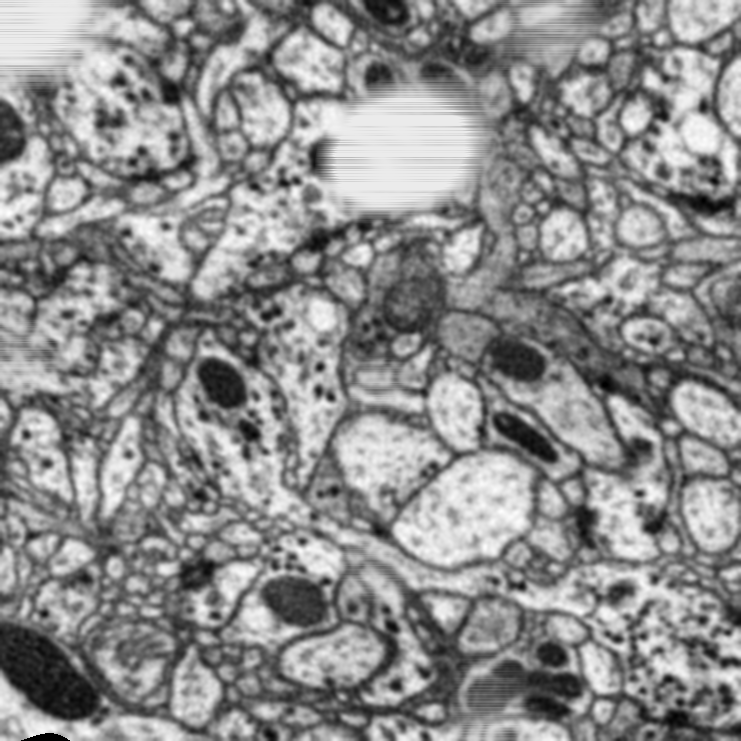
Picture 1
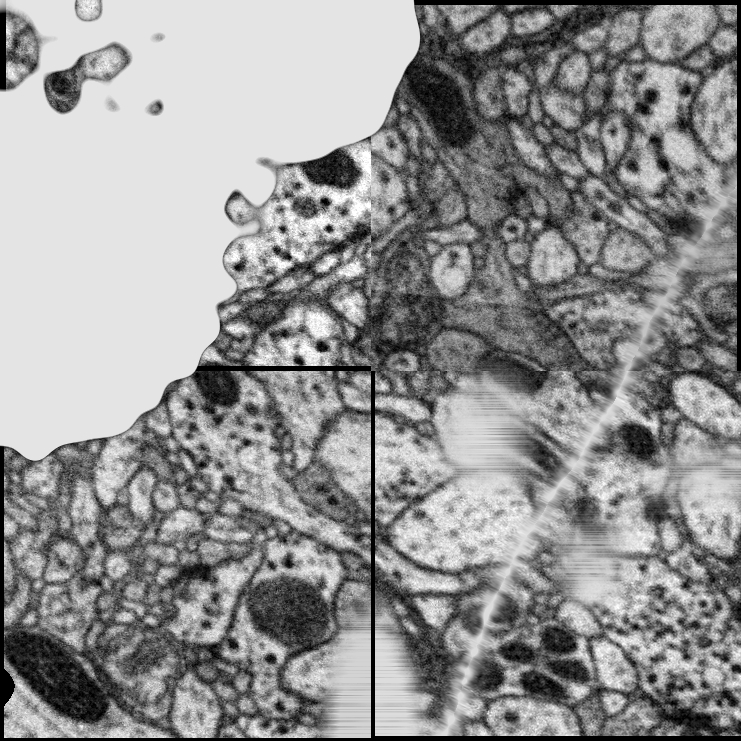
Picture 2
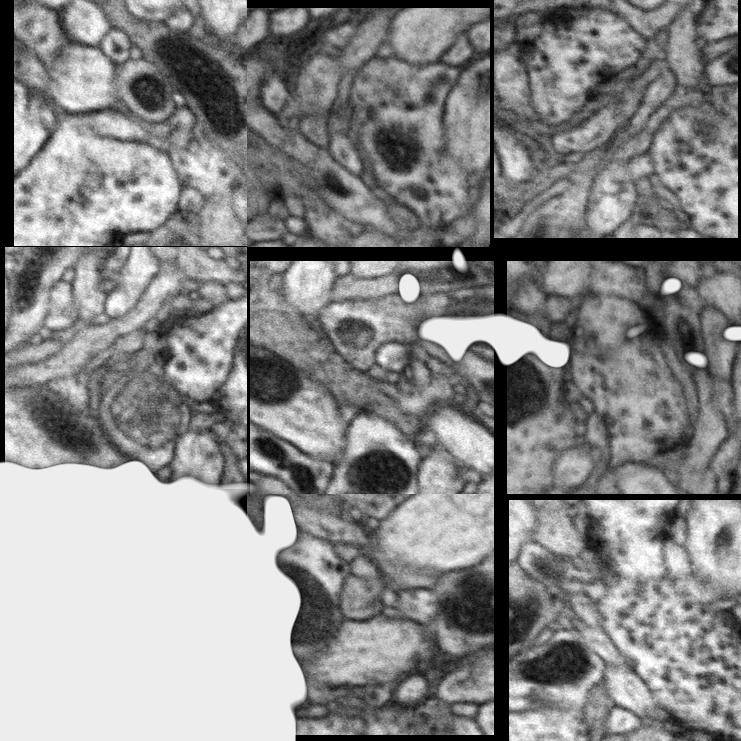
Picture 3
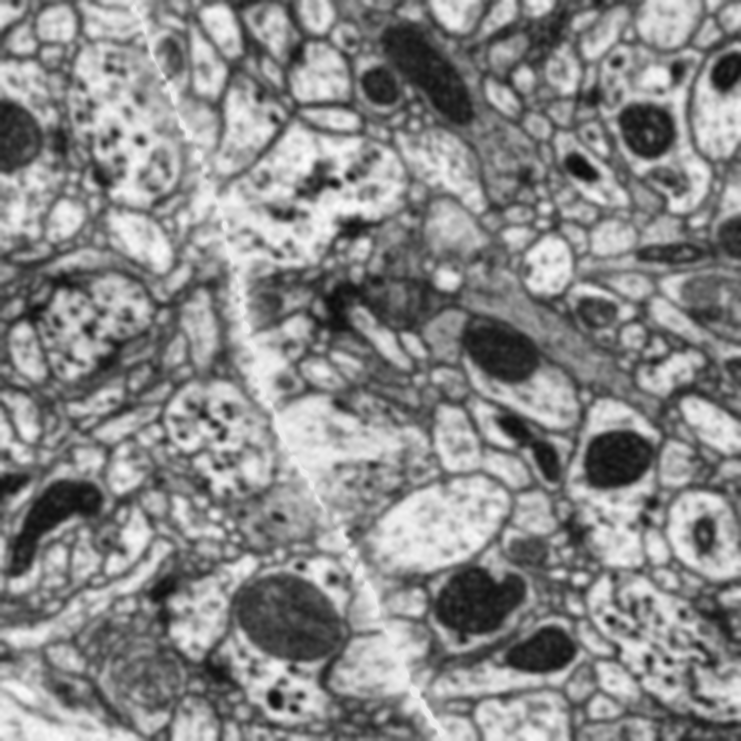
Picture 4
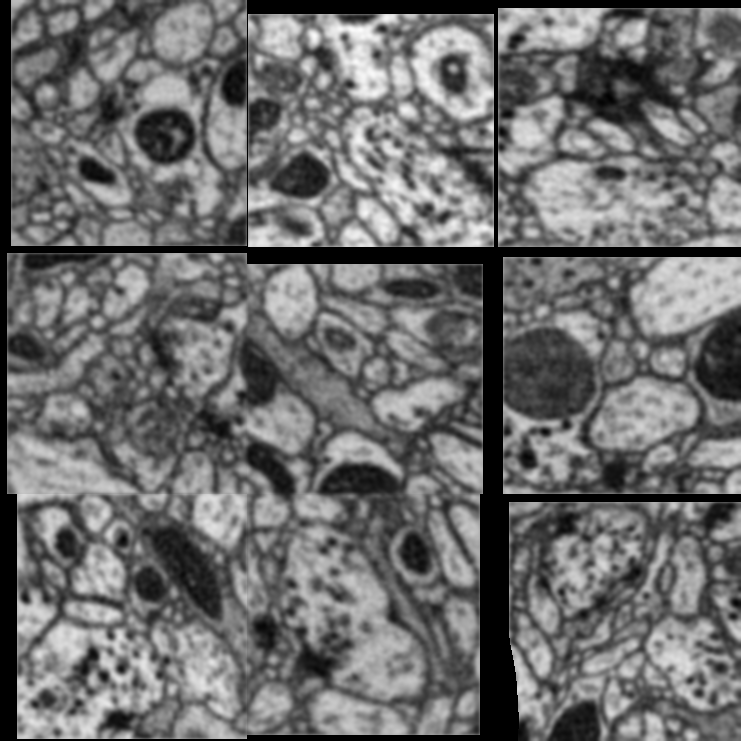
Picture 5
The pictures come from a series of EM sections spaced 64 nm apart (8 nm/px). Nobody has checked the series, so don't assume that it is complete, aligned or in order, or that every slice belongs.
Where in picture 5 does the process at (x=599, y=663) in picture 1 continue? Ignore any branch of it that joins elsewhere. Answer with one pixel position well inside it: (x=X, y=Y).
(x=369, y=210)

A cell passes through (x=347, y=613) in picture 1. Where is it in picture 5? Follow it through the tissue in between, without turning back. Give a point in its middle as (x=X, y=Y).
(x=616, y=364)

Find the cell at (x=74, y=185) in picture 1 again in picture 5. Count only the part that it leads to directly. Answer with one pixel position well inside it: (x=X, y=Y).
(x=270, y=705)

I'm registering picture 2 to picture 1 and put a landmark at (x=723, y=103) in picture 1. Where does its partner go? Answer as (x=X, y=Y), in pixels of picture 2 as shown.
(x=702, y=120)

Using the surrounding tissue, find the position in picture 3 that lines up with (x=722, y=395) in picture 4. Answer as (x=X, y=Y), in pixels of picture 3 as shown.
(x=481, y=417)

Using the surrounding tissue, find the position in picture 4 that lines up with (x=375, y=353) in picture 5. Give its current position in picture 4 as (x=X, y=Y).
(x=629, y=321)

